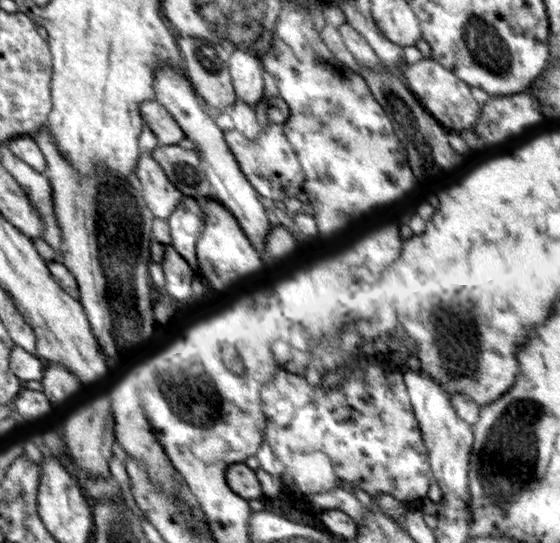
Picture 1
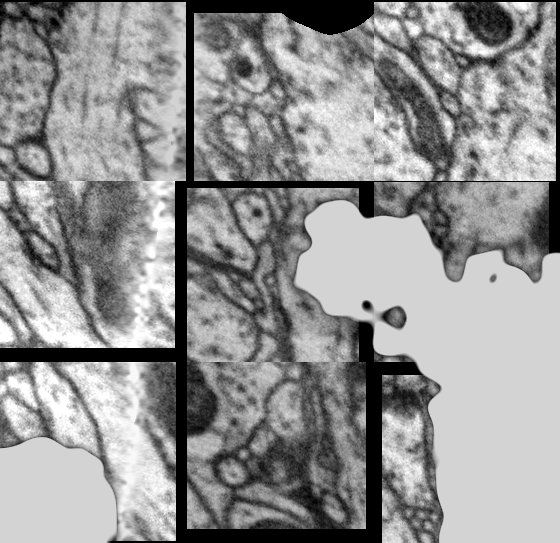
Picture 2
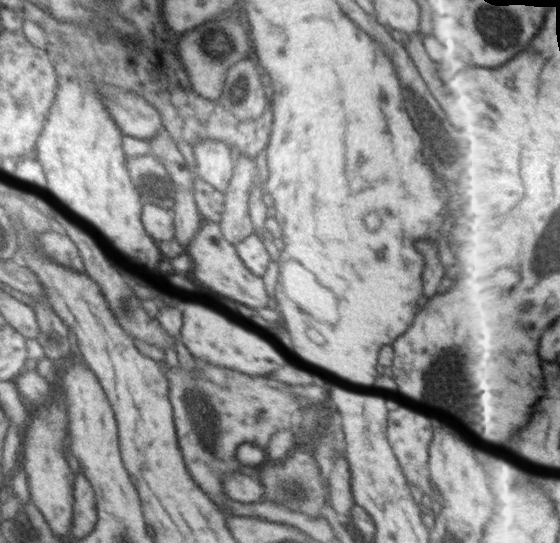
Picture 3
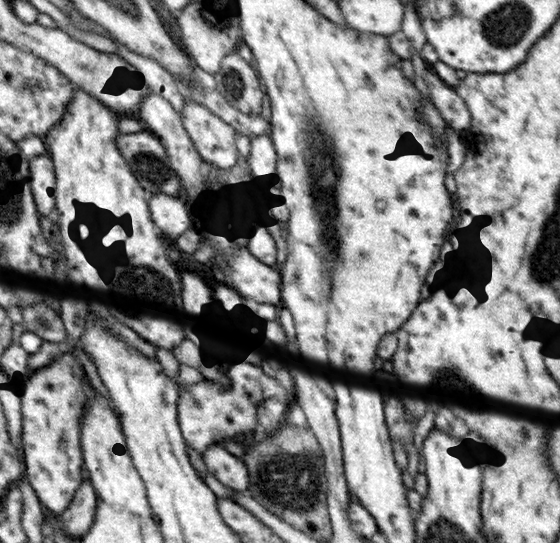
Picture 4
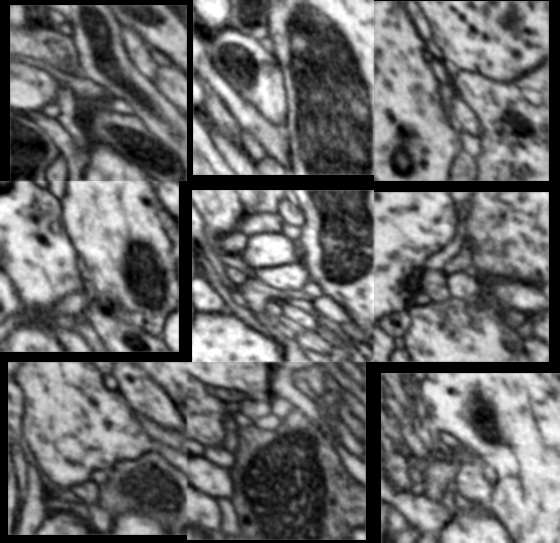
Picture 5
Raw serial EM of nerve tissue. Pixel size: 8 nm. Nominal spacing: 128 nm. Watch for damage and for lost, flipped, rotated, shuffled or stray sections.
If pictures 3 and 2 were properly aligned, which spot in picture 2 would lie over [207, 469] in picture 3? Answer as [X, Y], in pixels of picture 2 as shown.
[193, 447]

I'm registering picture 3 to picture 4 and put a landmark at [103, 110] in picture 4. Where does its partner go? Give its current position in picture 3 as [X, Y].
[98, 123]

